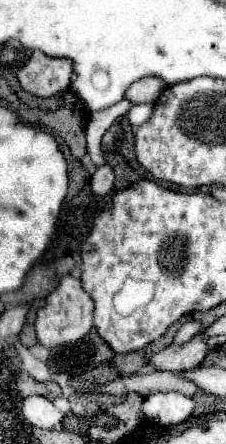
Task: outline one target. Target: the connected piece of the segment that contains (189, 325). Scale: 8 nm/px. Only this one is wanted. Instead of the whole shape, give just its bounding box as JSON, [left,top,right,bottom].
[173,321,203,343]

